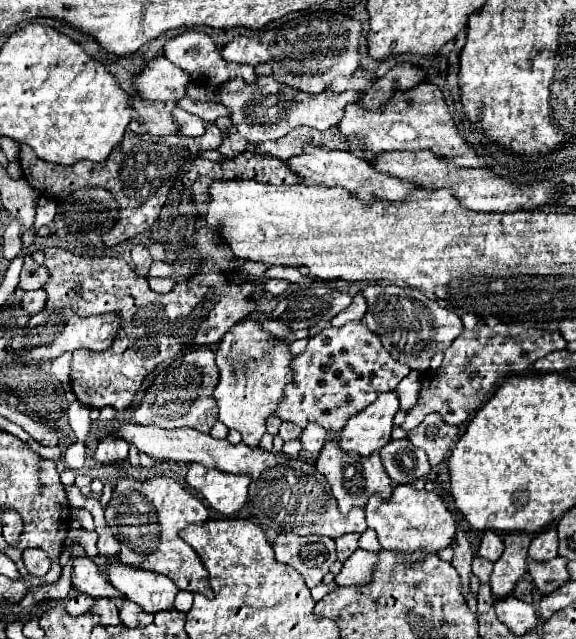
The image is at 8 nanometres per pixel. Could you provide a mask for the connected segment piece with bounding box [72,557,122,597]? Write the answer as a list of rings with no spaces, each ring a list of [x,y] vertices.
[[[78,557],[72,561],[72,585],[92,597],[122,597],[108,581],[100,575],[94,561]]]

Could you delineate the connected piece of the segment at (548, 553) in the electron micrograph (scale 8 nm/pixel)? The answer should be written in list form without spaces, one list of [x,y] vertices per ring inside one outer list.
[[[546,529],[546,531],[538,533],[532,539],[530,549],[528,549],[528,555],[534,561],[546,561],[546,559],[556,557],[556,551],[558,551],[558,535],[556,535],[556,529]]]

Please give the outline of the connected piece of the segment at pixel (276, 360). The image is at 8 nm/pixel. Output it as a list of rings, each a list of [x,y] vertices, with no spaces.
[[[258,313],[238,321],[222,337],[216,349],[216,365],[220,369],[220,381],[214,389],[214,399],[220,407],[218,419],[228,429],[236,429],[242,435],[242,441],[250,447],[258,447],[258,441],[266,433],[266,419],[278,409],[286,383],[294,379],[294,371],[290,367],[294,361],[290,343],[278,343],[262,327],[262,320],[268,316],[266,313]]]

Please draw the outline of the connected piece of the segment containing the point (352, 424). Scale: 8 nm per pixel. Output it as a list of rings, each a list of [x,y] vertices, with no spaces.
[[[396,391],[378,395],[378,399],[370,403],[370,407],[348,419],[346,427],[340,431],[340,447],[344,451],[356,451],[360,455],[380,451],[380,447],[390,441],[394,415],[398,413],[398,409],[400,401]]]

